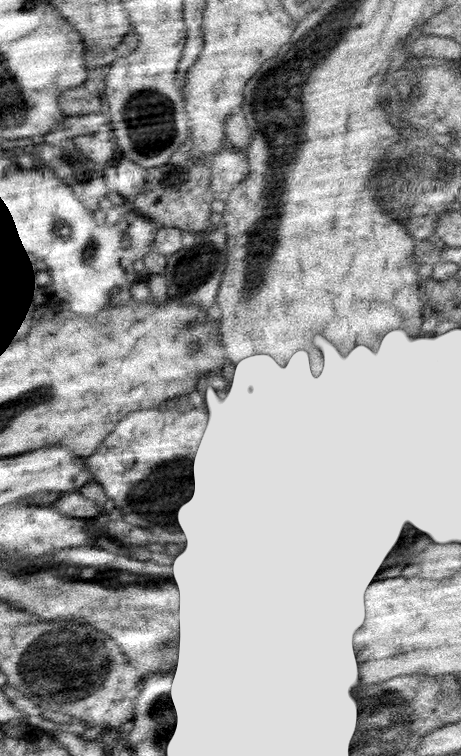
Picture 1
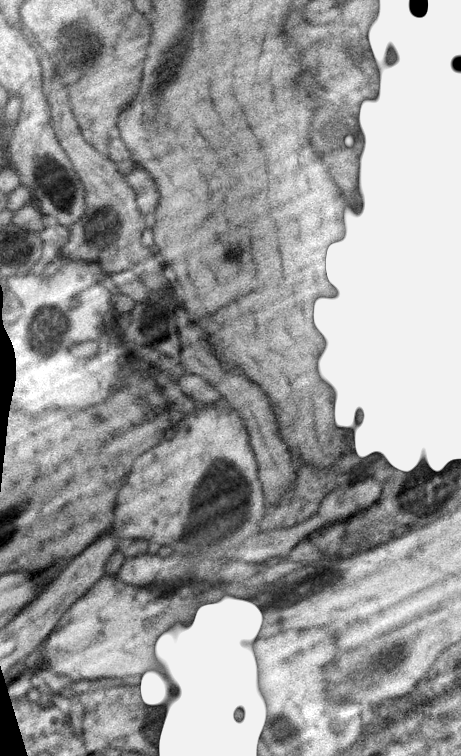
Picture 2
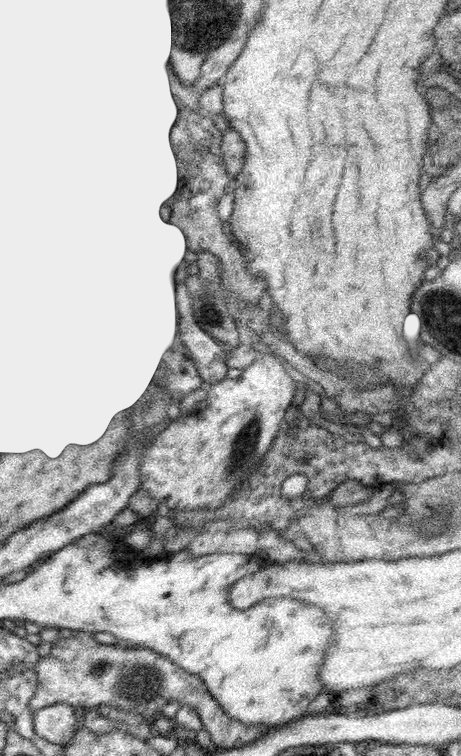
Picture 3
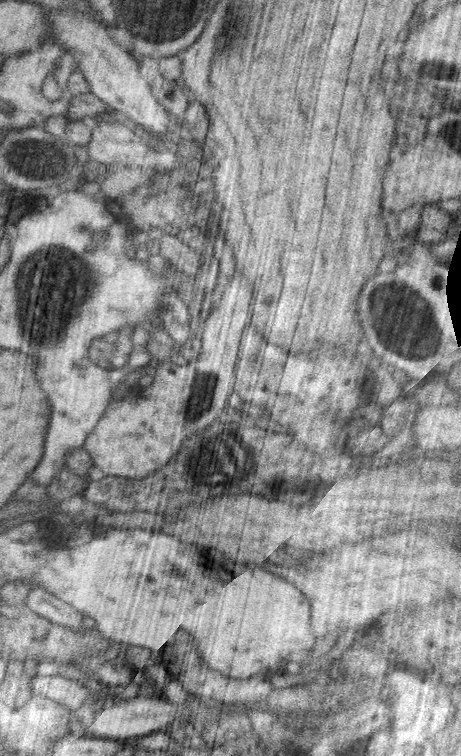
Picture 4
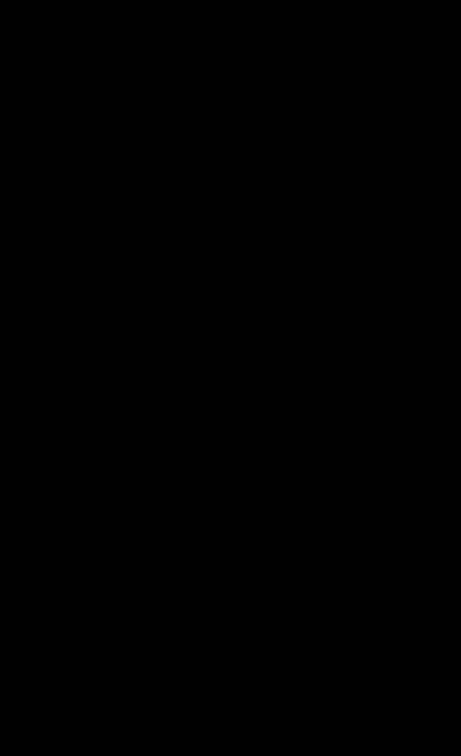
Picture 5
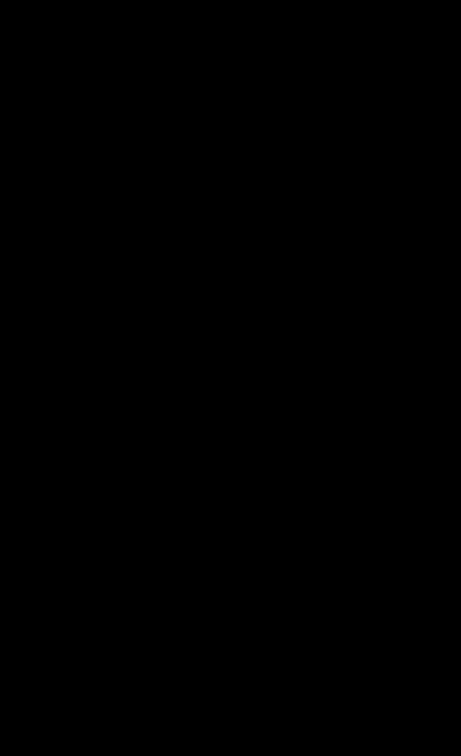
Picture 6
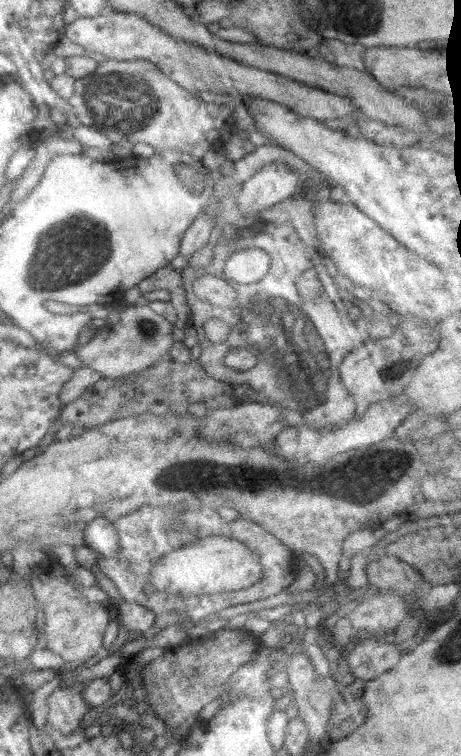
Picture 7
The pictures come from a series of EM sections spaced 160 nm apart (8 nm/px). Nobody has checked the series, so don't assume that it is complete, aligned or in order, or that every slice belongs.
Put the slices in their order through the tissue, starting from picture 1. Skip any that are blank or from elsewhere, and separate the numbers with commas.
1, 2, 3, 4, 7

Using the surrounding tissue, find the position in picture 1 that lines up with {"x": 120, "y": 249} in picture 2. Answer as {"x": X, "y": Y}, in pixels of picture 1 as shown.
{"x": 183, "y": 207}

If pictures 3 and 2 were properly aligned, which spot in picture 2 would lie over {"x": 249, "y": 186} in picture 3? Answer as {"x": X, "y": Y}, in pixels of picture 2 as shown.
{"x": 167, "y": 208}

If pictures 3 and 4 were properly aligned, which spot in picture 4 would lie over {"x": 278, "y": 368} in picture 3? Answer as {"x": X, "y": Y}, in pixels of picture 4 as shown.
{"x": 223, "y": 364}

